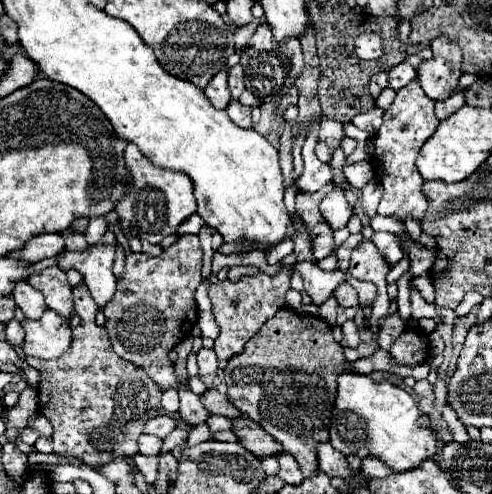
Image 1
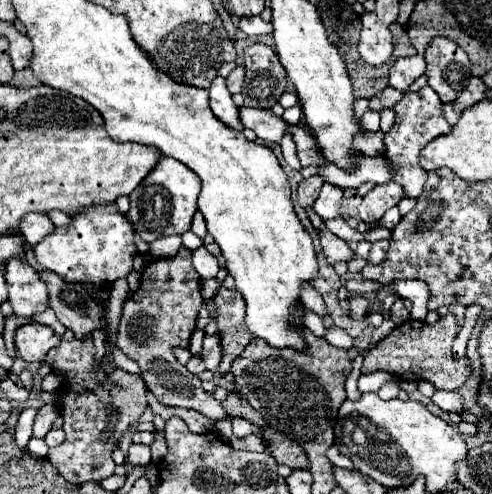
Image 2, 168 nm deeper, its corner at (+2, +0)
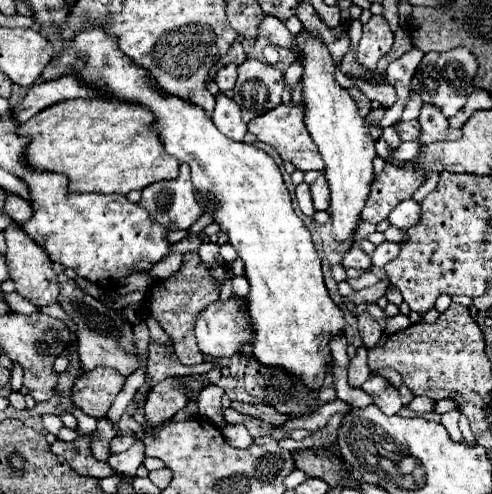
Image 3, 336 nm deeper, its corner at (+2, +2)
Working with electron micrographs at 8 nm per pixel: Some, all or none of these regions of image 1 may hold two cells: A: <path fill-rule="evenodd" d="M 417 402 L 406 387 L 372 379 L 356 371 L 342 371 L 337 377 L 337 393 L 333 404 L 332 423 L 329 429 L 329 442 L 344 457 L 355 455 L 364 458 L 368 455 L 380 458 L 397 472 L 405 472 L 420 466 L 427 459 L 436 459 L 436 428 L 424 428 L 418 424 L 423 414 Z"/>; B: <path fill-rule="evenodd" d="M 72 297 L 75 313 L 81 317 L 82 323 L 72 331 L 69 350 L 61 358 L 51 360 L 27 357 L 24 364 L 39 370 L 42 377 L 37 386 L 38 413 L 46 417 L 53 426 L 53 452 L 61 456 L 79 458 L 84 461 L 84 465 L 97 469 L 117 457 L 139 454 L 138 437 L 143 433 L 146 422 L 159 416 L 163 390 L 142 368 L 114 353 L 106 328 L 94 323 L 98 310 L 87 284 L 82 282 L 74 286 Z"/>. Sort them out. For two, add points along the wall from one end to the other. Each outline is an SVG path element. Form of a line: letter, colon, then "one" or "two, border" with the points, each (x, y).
A: one
B: one

